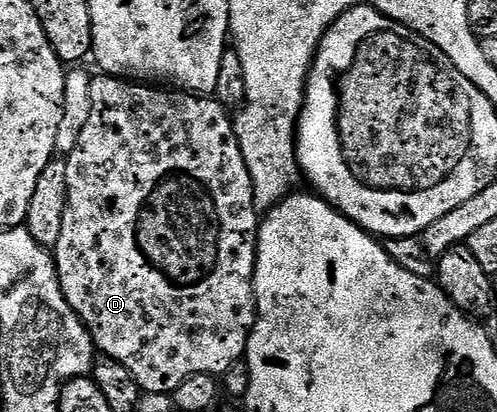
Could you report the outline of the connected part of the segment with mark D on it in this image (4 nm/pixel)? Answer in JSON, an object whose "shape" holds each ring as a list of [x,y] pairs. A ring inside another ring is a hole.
{"shape":[[[97,74],[92,77],[89,93],[93,105],[91,118],[79,134],[79,142],[67,156],[67,206],[63,210],[63,234],[55,249],[57,277],[63,294],[93,336],[96,351],[102,357],[119,362],[131,370],[142,393],[172,394],[187,378],[195,374],[220,377],[221,372],[245,360],[249,335],[257,325],[257,293],[255,277],[259,272],[259,213],[255,206],[251,174],[239,150],[239,138],[233,129],[234,117],[228,116],[226,105],[205,94],[180,90],[162,90],[144,82],[130,82],[116,76]]]}

